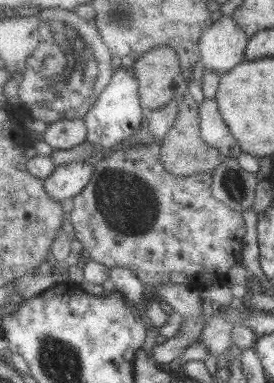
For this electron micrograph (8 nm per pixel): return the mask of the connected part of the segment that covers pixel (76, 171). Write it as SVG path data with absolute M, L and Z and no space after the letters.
M72 162L57 166L52 175L43 179L45 191L60 203L69 203L80 194L90 180L96 164L89 162Z

